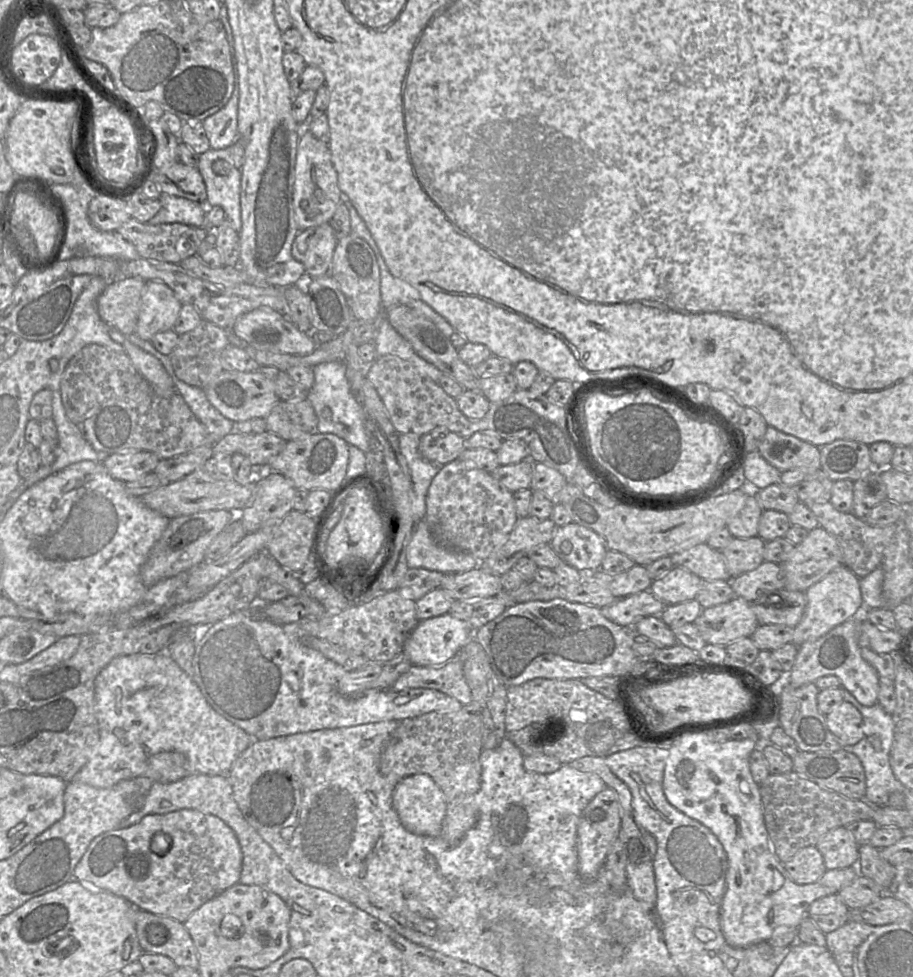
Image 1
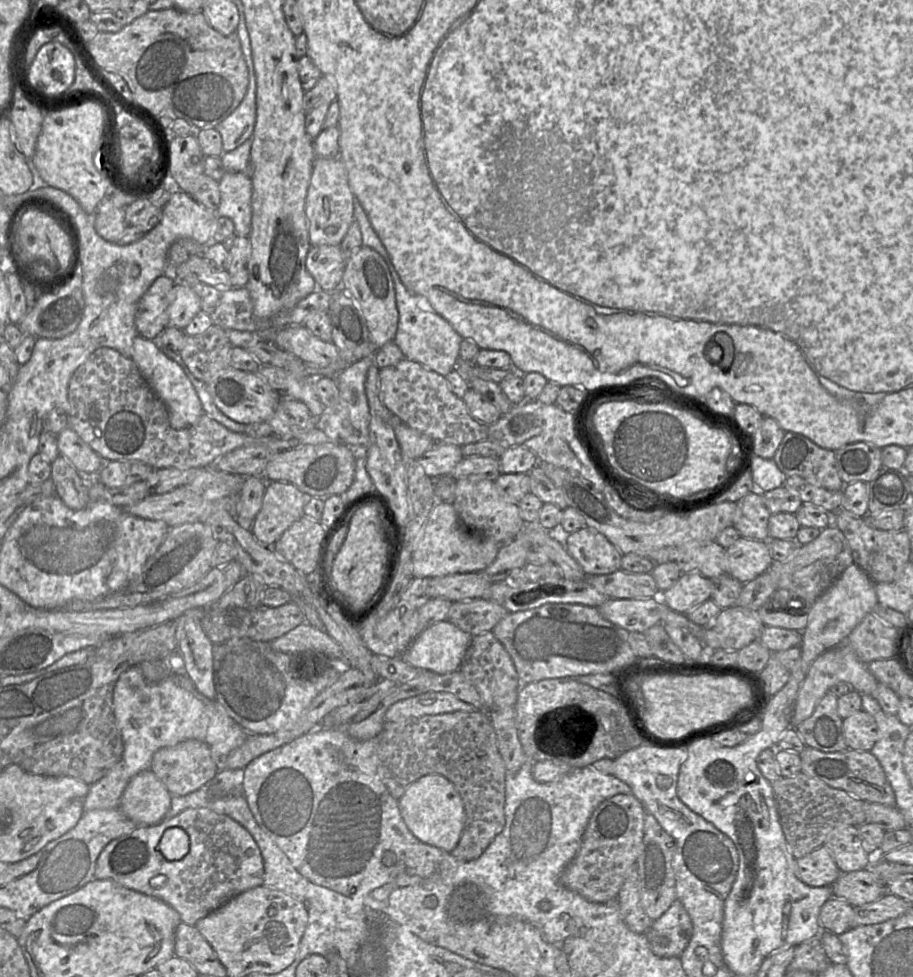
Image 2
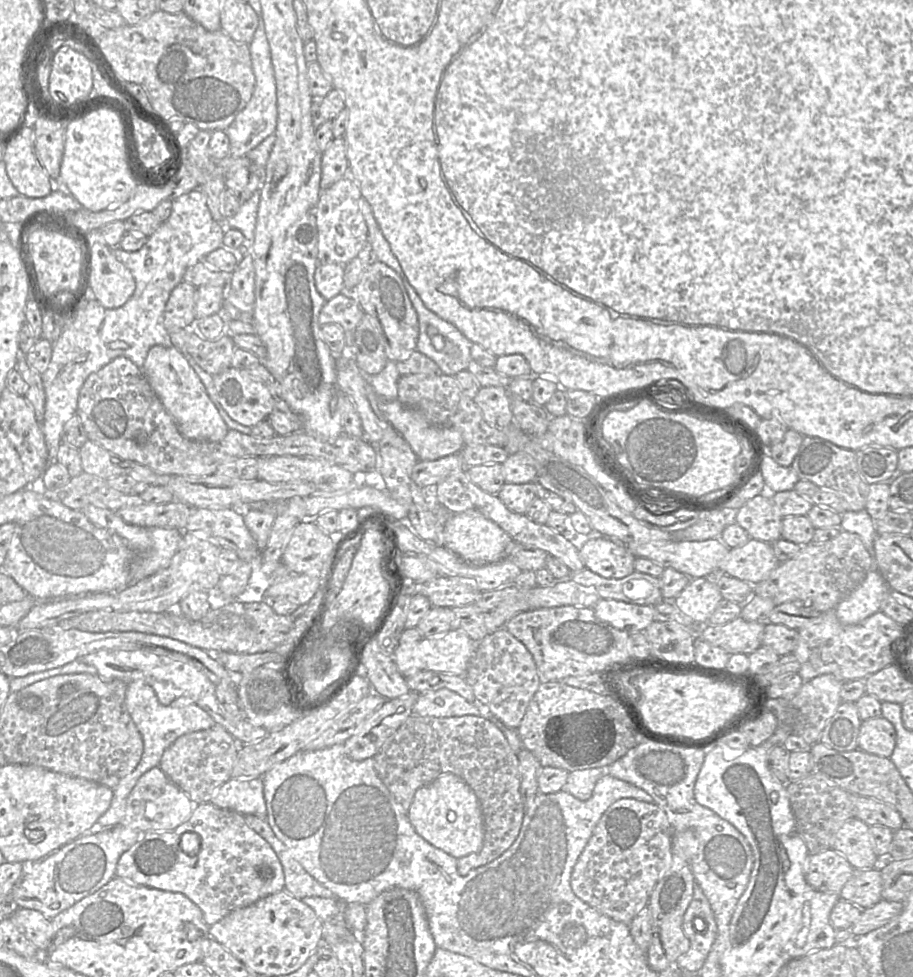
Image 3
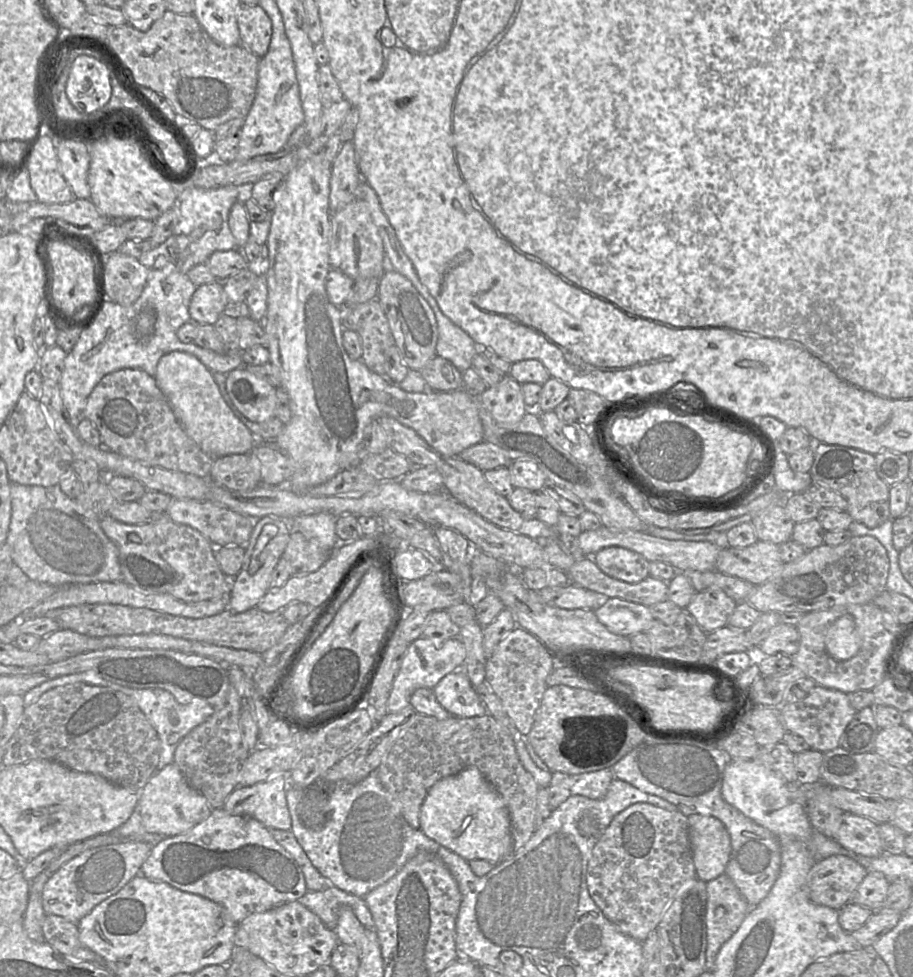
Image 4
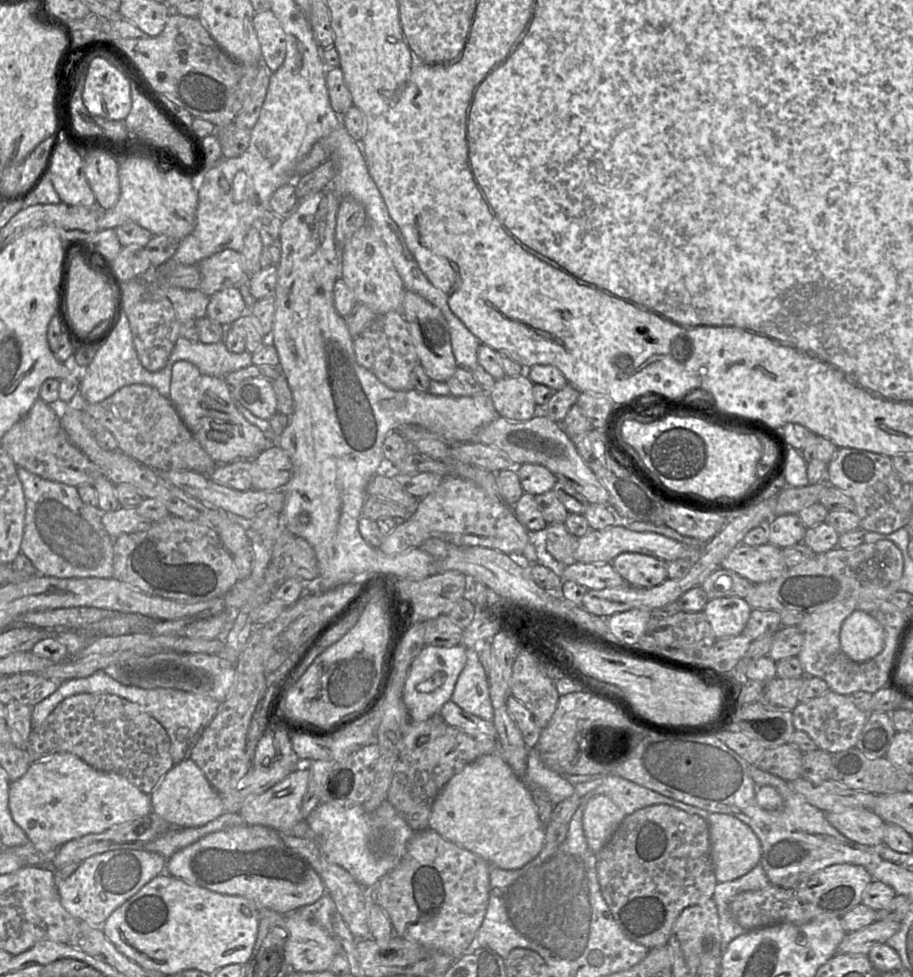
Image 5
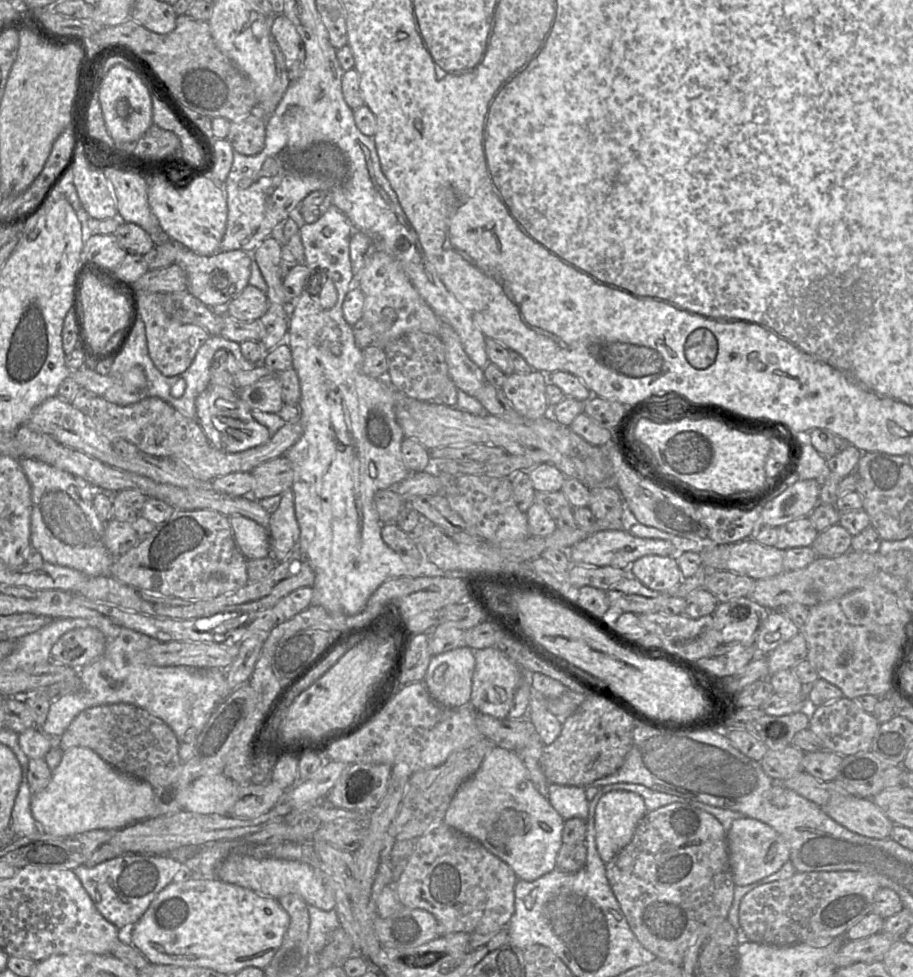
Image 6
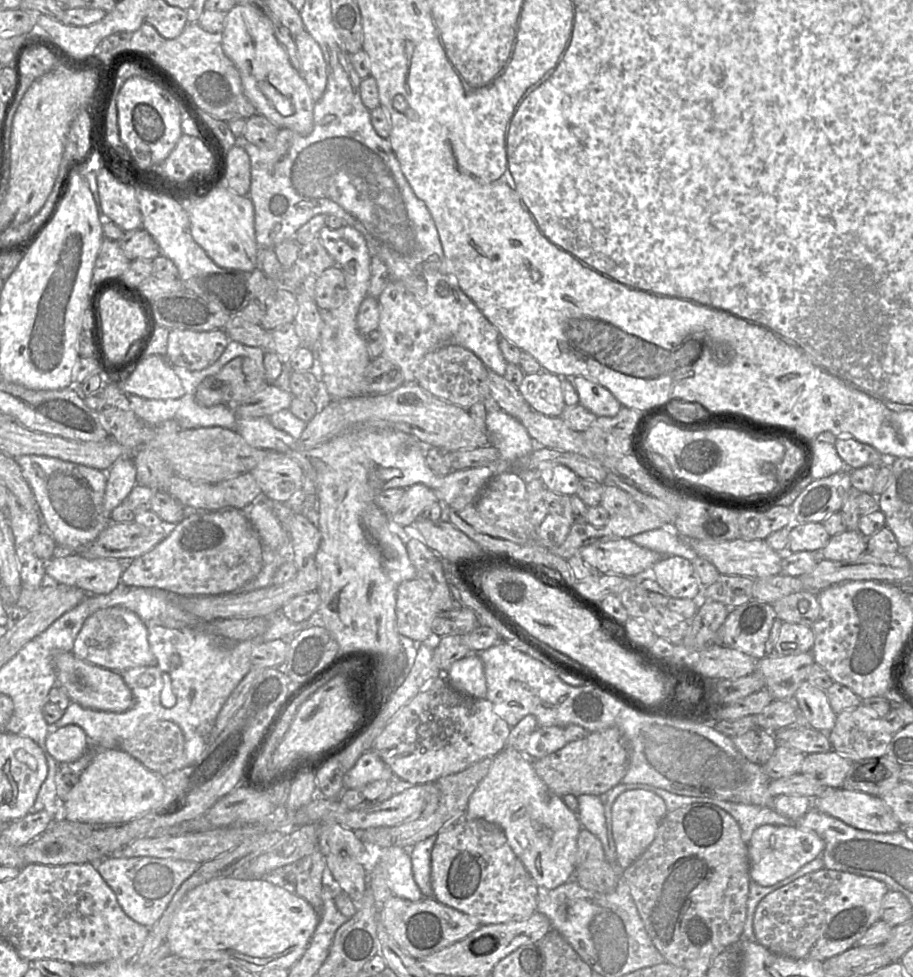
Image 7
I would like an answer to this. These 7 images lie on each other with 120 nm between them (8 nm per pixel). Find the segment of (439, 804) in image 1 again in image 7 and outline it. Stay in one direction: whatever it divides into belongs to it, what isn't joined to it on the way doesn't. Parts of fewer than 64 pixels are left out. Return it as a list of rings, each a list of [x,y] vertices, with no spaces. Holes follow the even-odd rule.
[[[507,746],[492,758],[487,775],[469,798],[466,813],[473,818],[482,818],[497,824],[504,831],[508,844],[539,887],[554,889],[573,879],[577,838],[582,825],[577,813],[548,789],[537,775],[533,760],[522,752]]]

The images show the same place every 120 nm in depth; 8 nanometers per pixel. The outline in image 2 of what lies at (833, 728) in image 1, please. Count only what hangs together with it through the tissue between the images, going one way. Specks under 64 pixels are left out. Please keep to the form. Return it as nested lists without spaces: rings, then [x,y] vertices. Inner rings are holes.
[[[860,710],[843,719],[843,733],[848,749],[870,751],[878,740],[873,716]]]

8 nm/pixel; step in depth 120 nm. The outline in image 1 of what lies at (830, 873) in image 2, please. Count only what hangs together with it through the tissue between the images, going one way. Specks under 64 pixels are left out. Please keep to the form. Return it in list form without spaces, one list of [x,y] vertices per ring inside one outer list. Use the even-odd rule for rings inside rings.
[[[816,846],[800,849],[784,863],[790,878],[797,884],[811,884],[818,881],[827,871],[822,854]]]

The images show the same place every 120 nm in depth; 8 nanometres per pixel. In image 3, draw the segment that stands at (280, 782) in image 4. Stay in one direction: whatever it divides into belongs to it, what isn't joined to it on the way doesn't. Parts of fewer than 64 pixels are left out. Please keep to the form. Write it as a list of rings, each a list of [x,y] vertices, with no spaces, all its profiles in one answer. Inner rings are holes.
[[[231,778],[213,793],[209,803],[242,815],[250,814],[262,819],[266,817],[262,778]]]

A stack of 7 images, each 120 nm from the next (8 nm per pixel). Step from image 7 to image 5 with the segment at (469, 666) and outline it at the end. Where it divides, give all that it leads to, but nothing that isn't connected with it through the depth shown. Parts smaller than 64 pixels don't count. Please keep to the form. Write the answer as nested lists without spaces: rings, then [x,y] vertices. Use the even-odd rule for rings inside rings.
[[[426,645],[412,663],[403,689],[403,702],[412,723],[438,716],[442,706],[451,700],[457,679],[467,663],[467,650],[462,645],[449,648]]]

